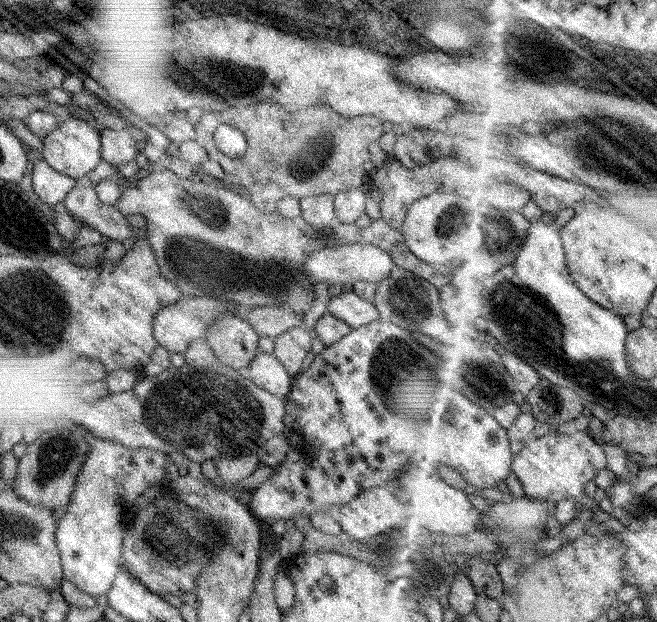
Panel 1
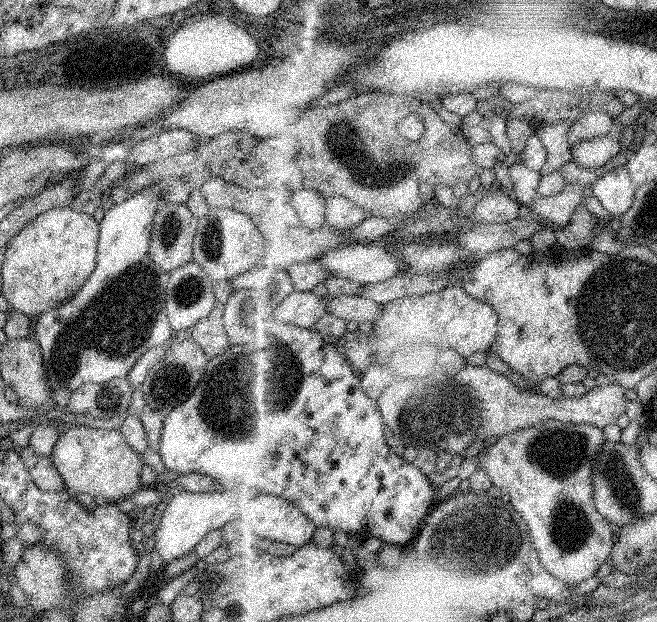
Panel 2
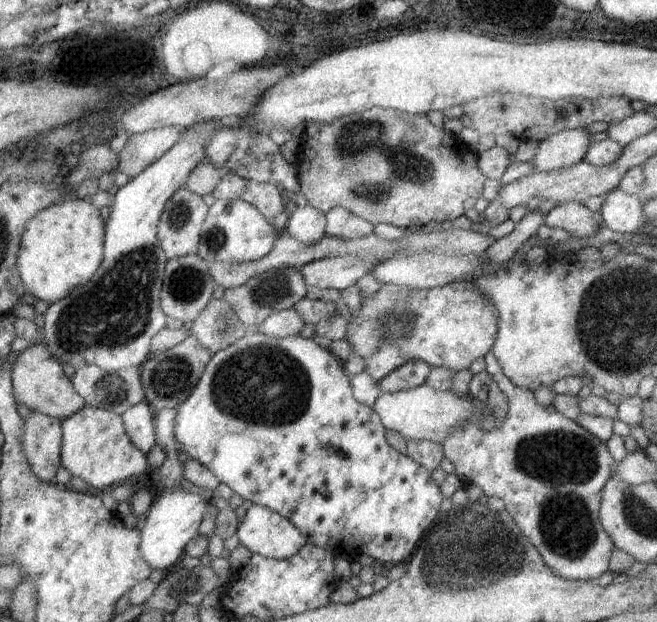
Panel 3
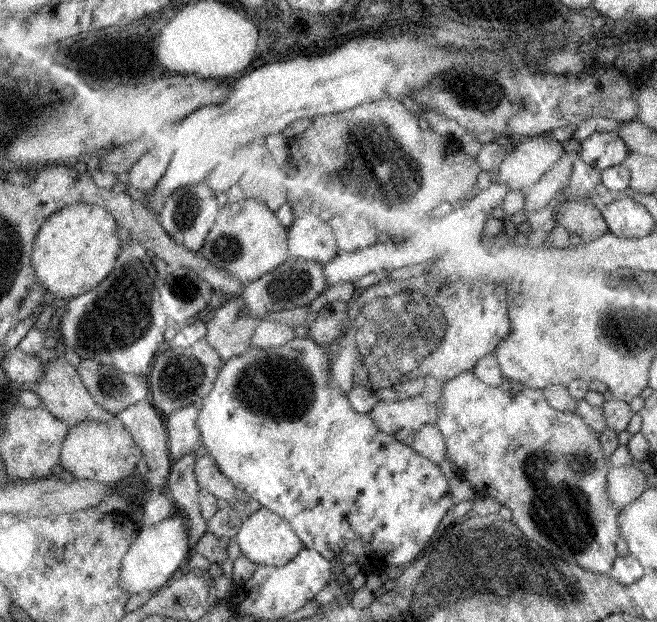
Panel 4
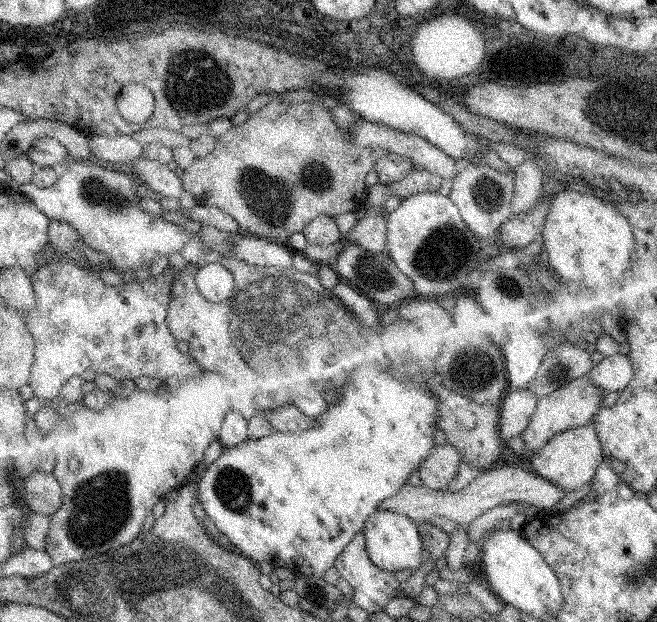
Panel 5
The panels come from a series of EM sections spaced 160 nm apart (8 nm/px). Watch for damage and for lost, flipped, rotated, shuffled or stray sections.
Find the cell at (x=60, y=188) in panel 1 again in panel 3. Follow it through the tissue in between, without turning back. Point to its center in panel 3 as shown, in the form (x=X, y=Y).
(x=621, y=211)

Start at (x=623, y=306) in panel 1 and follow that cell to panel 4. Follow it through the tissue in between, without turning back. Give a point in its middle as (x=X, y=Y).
(x=77, y=248)

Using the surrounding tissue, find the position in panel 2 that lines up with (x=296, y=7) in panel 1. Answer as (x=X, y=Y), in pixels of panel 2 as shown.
(x=362, y=6)

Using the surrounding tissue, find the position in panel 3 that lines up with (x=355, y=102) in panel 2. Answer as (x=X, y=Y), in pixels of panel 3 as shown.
(x=354, y=110)

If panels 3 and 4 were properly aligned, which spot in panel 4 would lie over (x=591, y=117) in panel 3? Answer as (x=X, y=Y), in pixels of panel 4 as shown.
(x=583, y=114)

